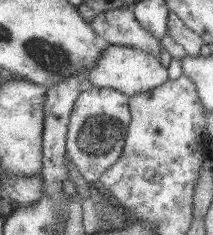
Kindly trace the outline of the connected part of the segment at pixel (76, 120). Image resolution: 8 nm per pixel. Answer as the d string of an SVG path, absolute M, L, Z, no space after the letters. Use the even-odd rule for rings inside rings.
M92 86L90 89L82 90L73 105L66 152L69 160L92 187L95 181L100 180L101 174L117 162L123 152L127 130L131 124L128 100L129 97L121 91Z

